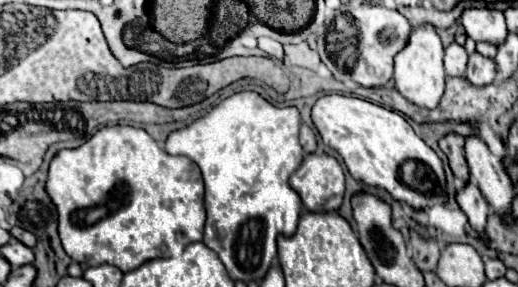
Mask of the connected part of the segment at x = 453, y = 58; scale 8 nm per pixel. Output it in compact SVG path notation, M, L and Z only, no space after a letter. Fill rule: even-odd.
M453 42L445 48L445 70L449 76L465 76L465 68L467 68L467 52L461 44Z

